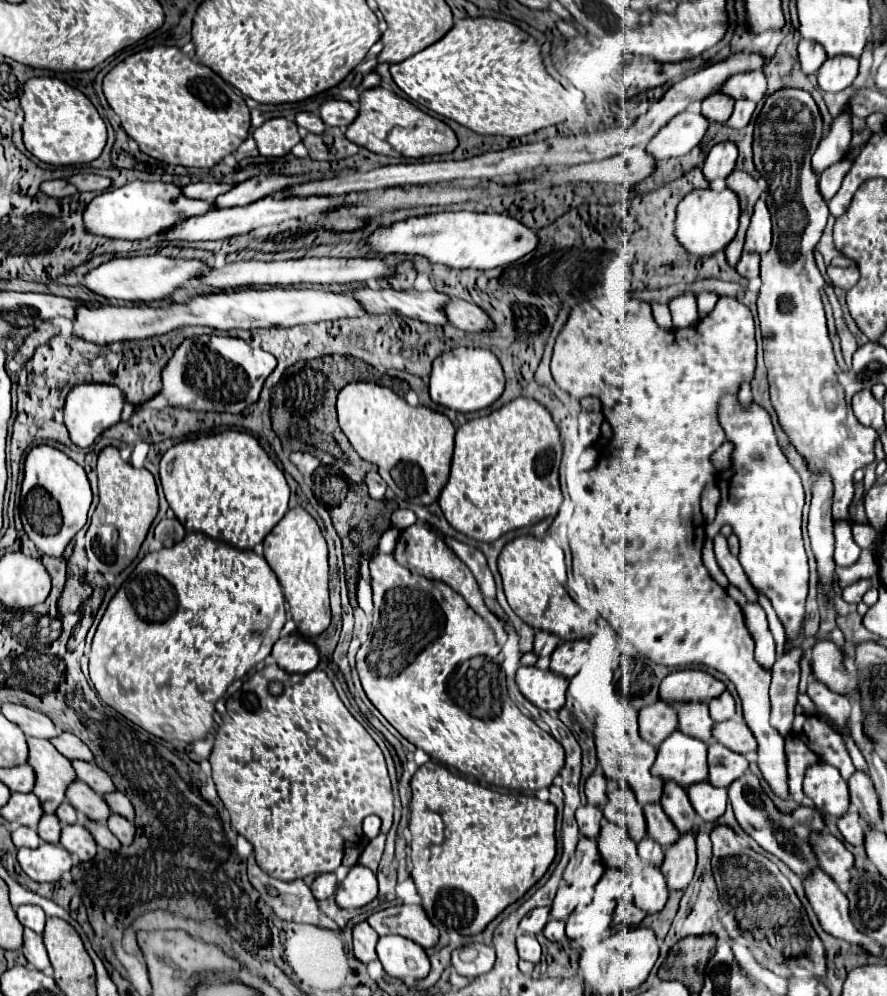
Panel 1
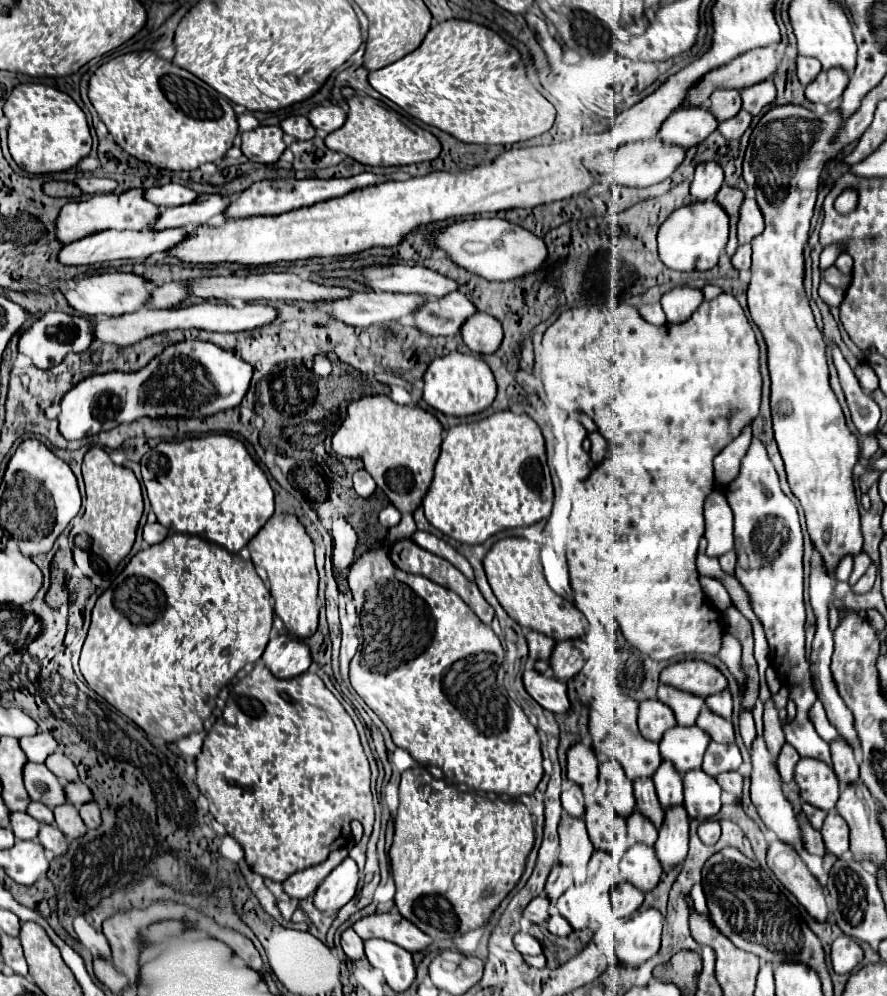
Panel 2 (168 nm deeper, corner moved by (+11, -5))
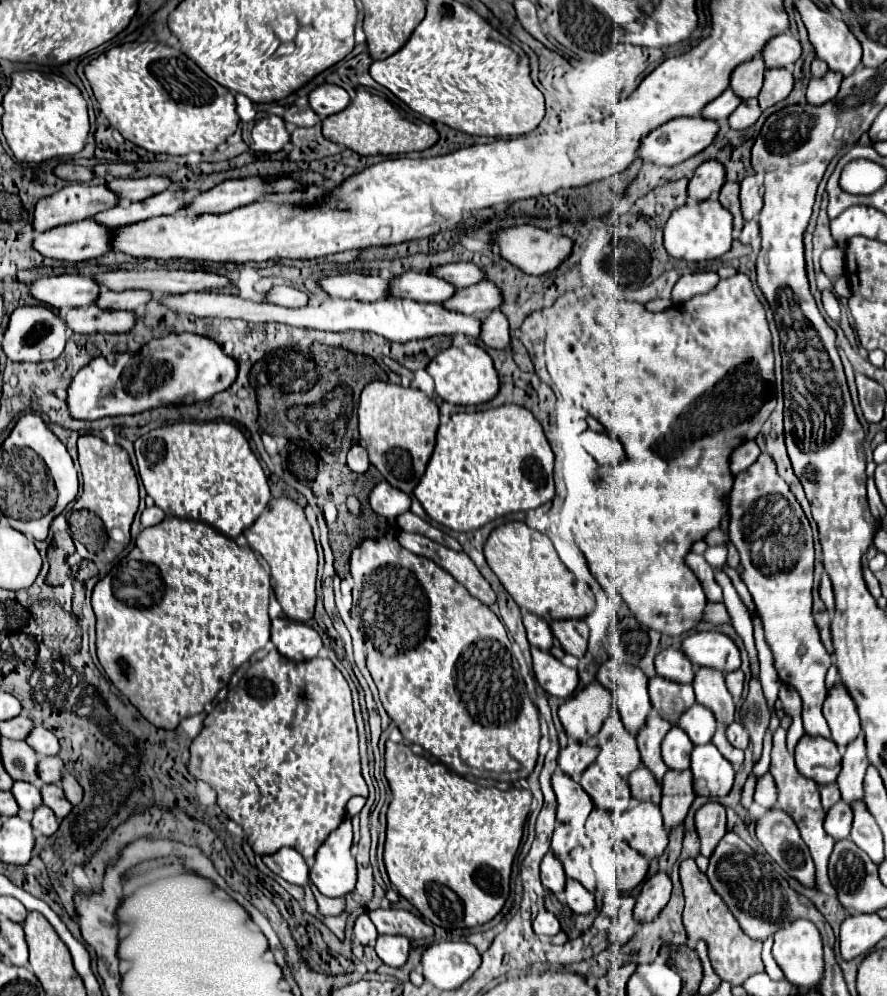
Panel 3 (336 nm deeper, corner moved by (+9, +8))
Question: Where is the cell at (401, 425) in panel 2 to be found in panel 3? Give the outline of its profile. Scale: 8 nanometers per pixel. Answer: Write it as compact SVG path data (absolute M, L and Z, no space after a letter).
M371 381L363 387L359 403L359 443L367 449L371 465L375 465L393 487L405 493L415 489L433 453L437 427L439 407L423 391L383 381Z

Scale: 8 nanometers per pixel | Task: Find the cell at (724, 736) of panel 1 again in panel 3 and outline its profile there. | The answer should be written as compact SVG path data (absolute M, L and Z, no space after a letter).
M711 667L695 669L693 689L697 695L697 703L709 707L715 713L717 723L729 723L729 725L733 723L735 705L733 705L731 693L727 691L723 671L717 671Z

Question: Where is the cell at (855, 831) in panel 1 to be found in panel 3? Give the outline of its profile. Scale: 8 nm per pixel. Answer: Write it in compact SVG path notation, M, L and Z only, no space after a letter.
M839 801L837 805L833 805L829 811L827 811L827 817L825 817L825 831L835 839L845 839L849 837L849 831L851 831L851 823L853 823L853 811L847 803Z

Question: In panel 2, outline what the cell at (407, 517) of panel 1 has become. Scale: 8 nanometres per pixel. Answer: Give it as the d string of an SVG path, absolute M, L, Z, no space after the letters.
M387 506L387 508L383 508L379 512L379 522L385 528L393 528L393 526L397 526L401 522L401 512L395 506Z

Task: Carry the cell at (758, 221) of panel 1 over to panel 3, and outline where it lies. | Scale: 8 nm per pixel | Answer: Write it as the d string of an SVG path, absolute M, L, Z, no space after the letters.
M749 175L749 177L745 177L741 181L739 199L741 199L741 213L743 213L745 221L751 221L751 219L755 219L761 213L763 195L761 195L761 183L759 183L757 177Z

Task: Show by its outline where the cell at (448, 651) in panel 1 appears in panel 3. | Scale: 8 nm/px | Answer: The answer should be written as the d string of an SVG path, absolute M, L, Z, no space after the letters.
M395 533L365 539L355 547L351 553L351 575L355 579L353 595L359 595L359 615L373 643L367 667L385 711L399 725L405 741L421 745L463 777L473 775L495 781L529 777L537 763L541 739L539 713L525 689L519 663L511 655L511 641L497 615L437 563L401 547Z

